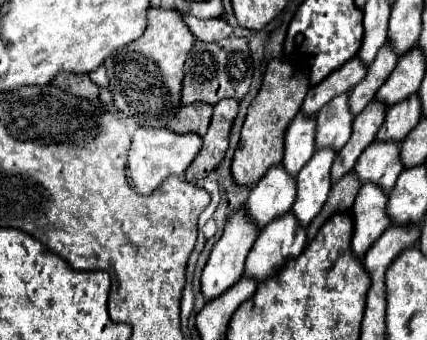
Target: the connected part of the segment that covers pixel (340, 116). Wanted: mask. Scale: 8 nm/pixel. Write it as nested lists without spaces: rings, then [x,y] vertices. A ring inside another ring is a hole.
[[[343,93],[343,95],[335,97],[333,101],[329,101],[327,105],[323,105],[323,109],[319,109],[319,113],[317,113],[317,149],[331,145],[333,149],[339,151],[349,141],[355,115],[351,113],[347,99],[349,99],[349,93]]]

